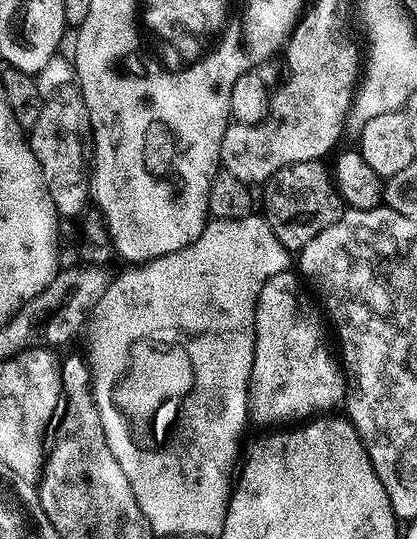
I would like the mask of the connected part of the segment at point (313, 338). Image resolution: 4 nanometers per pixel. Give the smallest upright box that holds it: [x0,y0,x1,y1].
[250,273,346,429]

